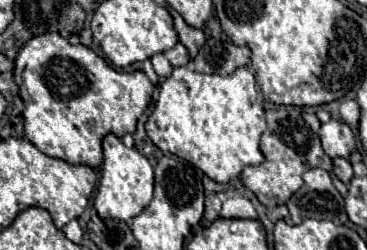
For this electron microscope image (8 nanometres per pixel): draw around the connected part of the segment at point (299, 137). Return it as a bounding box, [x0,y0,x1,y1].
[241,107,331,207]

